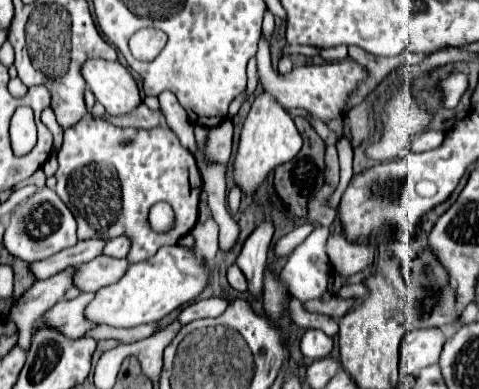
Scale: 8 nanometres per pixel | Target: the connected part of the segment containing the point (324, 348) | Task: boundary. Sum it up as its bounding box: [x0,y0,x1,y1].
[301,330,333,360]

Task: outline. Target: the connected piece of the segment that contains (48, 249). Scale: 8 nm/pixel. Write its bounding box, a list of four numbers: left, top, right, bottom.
[3,186,77,262]

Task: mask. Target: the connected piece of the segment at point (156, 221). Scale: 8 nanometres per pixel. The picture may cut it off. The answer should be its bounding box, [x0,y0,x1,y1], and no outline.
[149,202,175,234]

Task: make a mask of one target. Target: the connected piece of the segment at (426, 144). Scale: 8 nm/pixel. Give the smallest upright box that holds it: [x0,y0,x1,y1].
[419,132,443,150]

